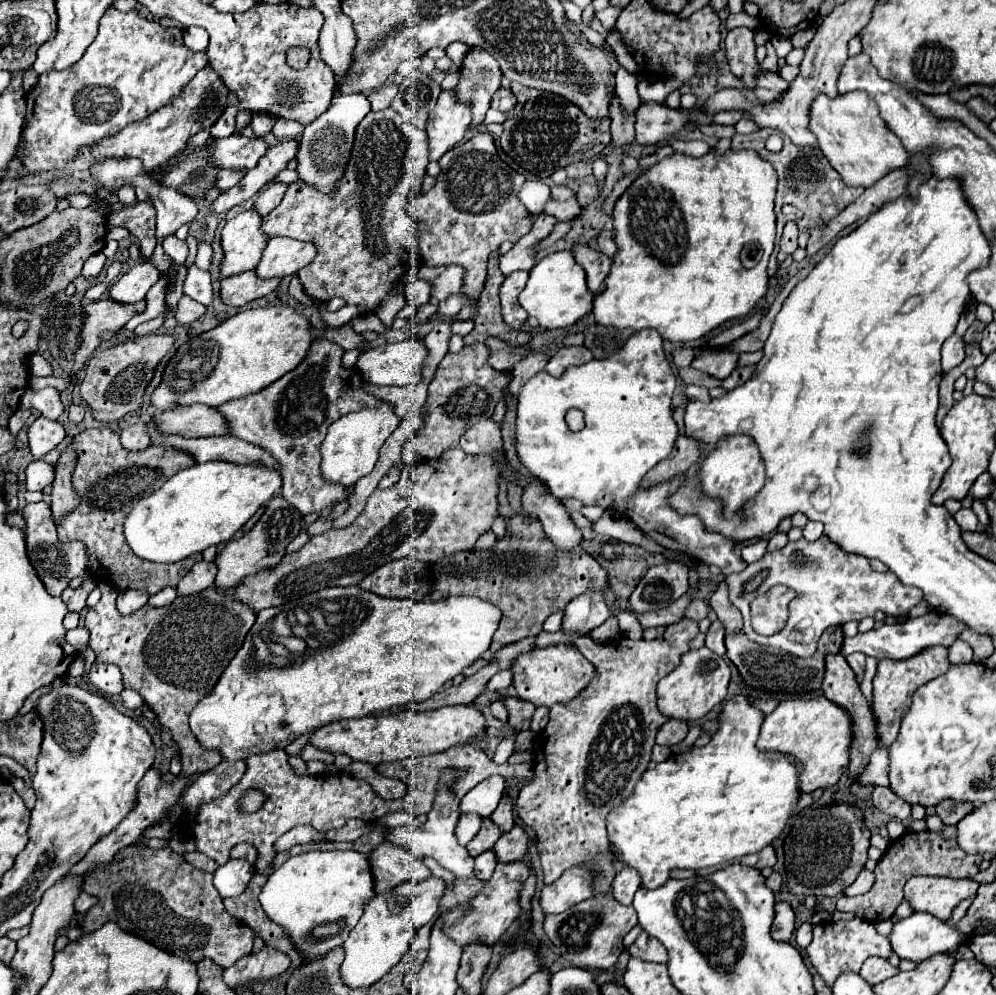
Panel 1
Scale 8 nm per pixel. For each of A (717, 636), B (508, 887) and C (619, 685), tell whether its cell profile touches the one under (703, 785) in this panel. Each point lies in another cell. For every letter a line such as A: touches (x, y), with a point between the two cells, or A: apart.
A: apart
B: apart
C: touches (617, 807)

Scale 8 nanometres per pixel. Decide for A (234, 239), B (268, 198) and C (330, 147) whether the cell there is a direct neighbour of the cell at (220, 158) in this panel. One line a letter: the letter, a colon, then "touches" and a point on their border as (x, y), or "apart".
A: apart
B: apart
C: apart

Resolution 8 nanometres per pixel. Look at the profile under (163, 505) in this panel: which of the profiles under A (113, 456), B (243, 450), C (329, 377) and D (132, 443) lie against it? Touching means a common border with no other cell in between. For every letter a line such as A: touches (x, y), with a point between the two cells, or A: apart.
A: touches (129, 513)
B: touches (239, 463)
C: touches (282, 480)
D: apart

